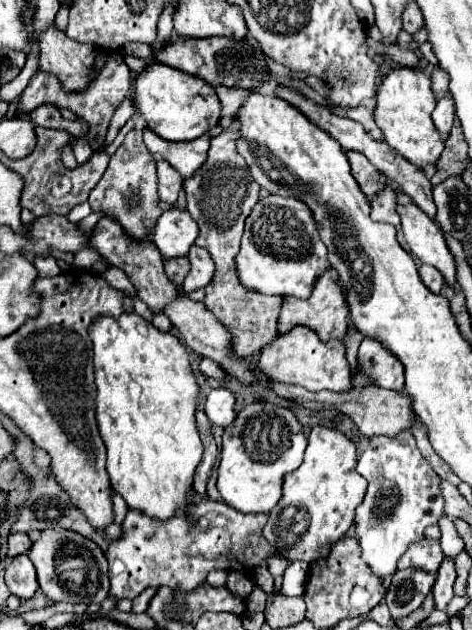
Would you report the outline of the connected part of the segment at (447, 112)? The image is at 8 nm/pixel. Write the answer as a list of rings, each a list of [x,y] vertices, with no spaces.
[[[447,93],[435,107],[433,111],[433,123],[435,123],[435,129],[439,131],[439,135],[445,139],[451,131],[451,123],[453,123],[453,115],[455,115],[455,105],[453,105],[453,99],[451,95]]]

